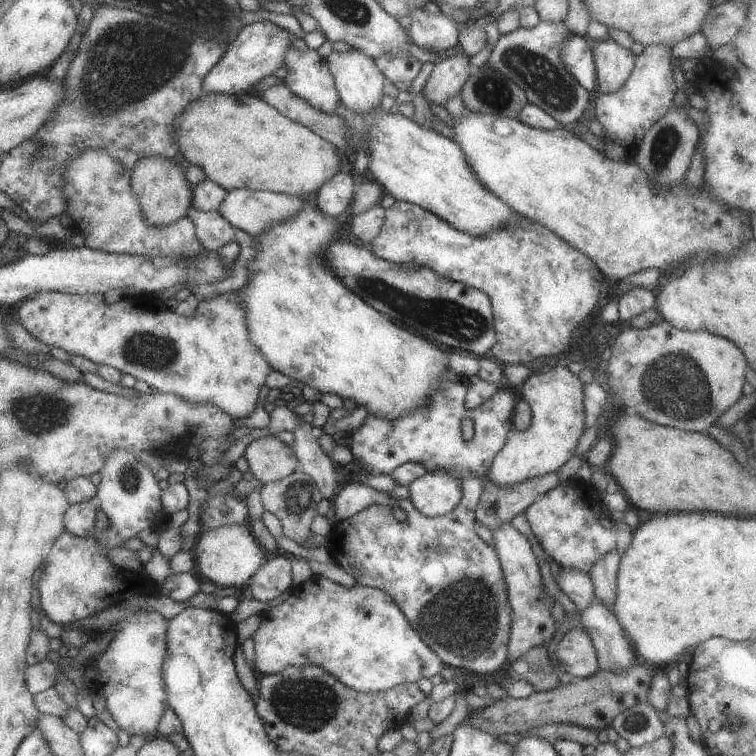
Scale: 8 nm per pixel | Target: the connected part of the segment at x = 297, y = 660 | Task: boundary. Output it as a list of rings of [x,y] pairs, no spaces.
[[[312,574],[304,584],[292,587],[290,595],[279,602],[277,606],[269,608],[269,610],[259,615],[260,622],[254,634],[250,635],[251,640],[254,640],[254,669],[258,676],[272,675],[279,672],[287,665],[304,667],[315,665],[319,669],[323,669],[327,674],[330,674],[335,680],[338,680],[343,686],[353,689],[358,693],[372,693],[375,691],[382,691],[390,689],[395,685],[401,683],[416,683],[421,679],[428,679],[433,674],[437,674],[443,667],[442,662],[437,658],[437,655],[419,638],[418,634],[413,630],[412,626],[406,621],[403,613],[397,608],[394,600],[382,590],[358,585],[355,583],[351,588],[343,587],[341,584],[335,583],[320,577],[319,575]]]

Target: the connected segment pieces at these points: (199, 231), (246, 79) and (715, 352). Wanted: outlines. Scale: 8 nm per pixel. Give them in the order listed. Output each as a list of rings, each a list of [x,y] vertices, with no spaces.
[[[189,205],[185,215],[193,221],[196,241],[205,251],[215,253],[234,240],[237,229],[233,228],[216,210],[198,211]]]
[[[258,20],[245,25],[237,31],[235,38],[227,46],[221,58],[203,77],[200,90],[203,93],[223,94],[251,91],[261,78],[274,74],[275,70],[283,66],[285,51],[296,44],[299,42],[296,41],[294,35],[270,21]]]
[[[659,319],[640,329],[625,327],[612,343],[610,354],[608,366],[603,369],[606,386],[621,400],[623,409],[658,425],[705,433],[706,428],[742,395],[747,370],[745,357],[736,344],[719,335],[676,329]]]

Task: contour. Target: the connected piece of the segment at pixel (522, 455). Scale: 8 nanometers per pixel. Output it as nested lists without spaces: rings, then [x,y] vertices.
[[[555,366],[545,373],[533,371],[519,390],[521,398],[529,405],[531,422],[525,430],[512,428],[508,432],[505,444],[492,458],[484,480],[497,487],[509,488],[527,478],[557,471],[569,460],[583,432],[582,388],[577,375],[564,366]]]

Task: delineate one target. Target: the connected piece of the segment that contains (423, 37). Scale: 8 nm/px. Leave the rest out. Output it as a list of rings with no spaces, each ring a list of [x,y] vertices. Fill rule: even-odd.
[[[413,9],[408,15],[411,23],[406,32],[408,38],[418,47],[443,56],[450,53],[458,42],[456,22],[443,13],[437,12],[434,16],[426,11],[422,12],[421,9]]]

